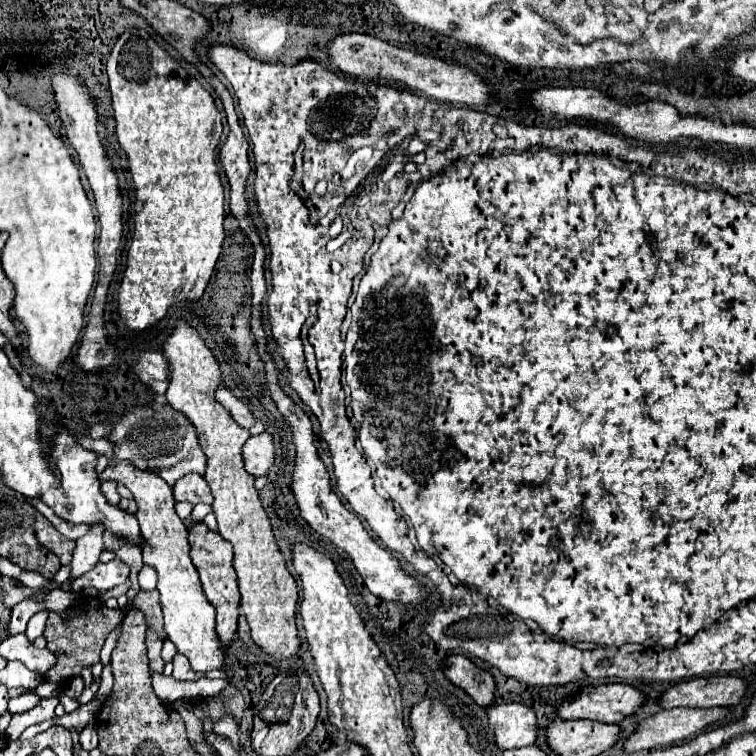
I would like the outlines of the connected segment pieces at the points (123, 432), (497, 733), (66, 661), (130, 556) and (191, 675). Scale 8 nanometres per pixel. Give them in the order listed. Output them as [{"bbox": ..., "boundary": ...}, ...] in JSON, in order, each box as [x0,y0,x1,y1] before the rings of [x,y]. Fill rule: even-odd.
[{"bbox":[106,403,206,487],"boundary":[[[148,403],[134,407],[126,415],[112,417],[110,421],[112,431],[106,435],[106,439],[114,443],[114,459],[110,461],[110,465],[128,461],[136,469],[156,471],[172,487],[178,477],[184,477],[186,473],[204,475],[206,455],[202,453],[192,421],[186,419],[184,413],[178,413],[174,409],[170,413],[164,413],[164,405],[160,409],[154,409],[154,403]]]},{"bbox":[486,703,536,749],"boundary":[[[520,703],[490,705],[486,715],[500,749],[526,747],[536,741],[536,715],[530,707]]]},{"bbox":[44,599,122,685],"boundary":[[[84,599],[84,603],[78,609],[78,615],[70,623],[64,623],[62,619],[64,619],[64,613],[50,613],[46,621],[44,639],[48,643],[48,649],[56,653],[58,661],[44,679],[66,685],[70,679],[80,675],[82,667],[92,667],[94,663],[100,661],[100,649],[104,645],[104,639],[122,621],[122,611],[110,609],[104,603],[100,603],[98,599]]]},{"bbox":[104,533,142,601],"boundary":[[[104,533],[104,543],[106,543],[106,549],[114,551],[118,559],[122,559],[128,567],[130,567],[130,581],[132,581],[132,587],[130,591],[126,593],[126,597],[132,601],[138,591],[140,591],[140,585],[138,585],[138,573],[142,569],[142,549],[138,549],[138,545],[126,545],[126,541],[118,541],[114,537],[114,533]]]},{"bbox":[172,653,202,681],"boundary":[[[176,653],[174,655],[174,659],[172,659],[172,663],[174,663],[174,679],[180,679],[180,681],[194,681],[194,679],[200,679],[202,677],[202,673],[194,673],[192,669],[190,669],[190,663],[186,661],[186,657],[182,657],[182,653]]]}]

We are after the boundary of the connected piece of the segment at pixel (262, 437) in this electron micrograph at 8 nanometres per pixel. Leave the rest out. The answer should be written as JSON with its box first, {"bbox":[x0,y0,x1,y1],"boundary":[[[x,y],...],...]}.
{"bbox":[242,433,280,483],"boundary":[[[268,433],[252,435],[246,441],[246,445],[242,447],[242,459],[244,459],[244,469],[250,475],[254,475],[254,477],[266,475],[269,483],[275,482],[275,477],[280,470],[277,466],[272,467],[274,465],[274,447],[272,447],[272,437]]]}

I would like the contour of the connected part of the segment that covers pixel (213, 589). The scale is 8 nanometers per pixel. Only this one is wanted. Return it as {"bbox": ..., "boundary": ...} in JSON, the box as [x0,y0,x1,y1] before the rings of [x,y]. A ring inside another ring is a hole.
{"bbox":[188,523,240,647],"boundary":[[[196,523],[190,527],[188,533],[188,543],[190,543],[190,557],[194,567],[200,573],[200,583],[206,593],[206,599],[216,607],[216,633],[222,643],[222,647],[230,647],[232,639],[238,629],[238,605],[240,605],[240,591],[236,585],[236,573],[232,567],[232,545],[224,541],[218,533],[210,531],[204,523]]]}

